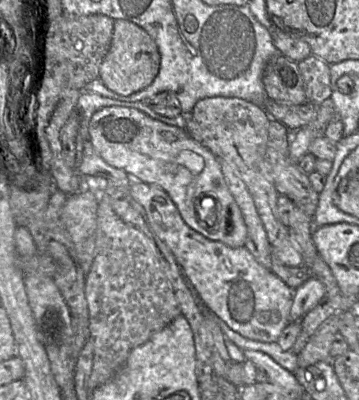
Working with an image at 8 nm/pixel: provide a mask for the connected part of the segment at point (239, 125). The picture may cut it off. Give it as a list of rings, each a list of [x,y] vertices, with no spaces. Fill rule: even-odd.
[[[208,97],[196,102],[192,118],[202,131],[202,145],[217,159],[224,159],[245,183],[271,247],[289,238],[288,228],[276,212],[279,194],[271,182],[271,165],[267,160],[268,127],[272,118],[264,108],[241,98]]]

